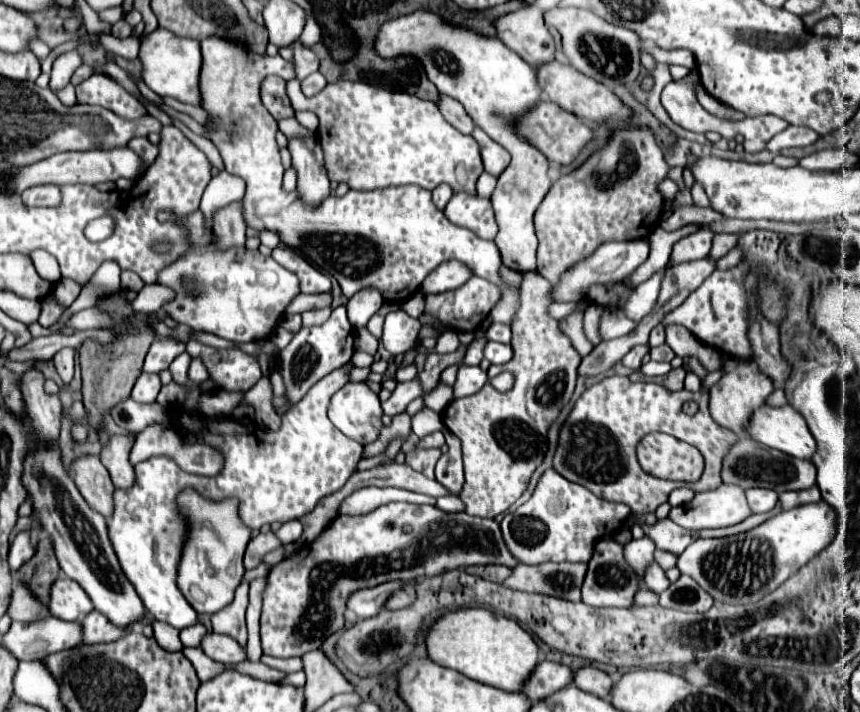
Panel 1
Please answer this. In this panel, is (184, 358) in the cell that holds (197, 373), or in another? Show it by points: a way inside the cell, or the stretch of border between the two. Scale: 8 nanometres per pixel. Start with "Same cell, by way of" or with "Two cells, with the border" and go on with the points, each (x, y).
Two cells, with the border (193, 358), (193, 360), (191, 361), (191, 365), (189, 365), (189, 371), (187, 371), (187, 375), (188, 378), (196, 386)

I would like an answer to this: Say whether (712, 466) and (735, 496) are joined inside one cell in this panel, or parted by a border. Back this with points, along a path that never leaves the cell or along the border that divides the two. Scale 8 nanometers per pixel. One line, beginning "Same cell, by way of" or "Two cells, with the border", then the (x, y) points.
Two cells, with the border (695, 493), (717, 489), (717, 487), (719, 487), (719, 485), (721, 485), (722, 482)

